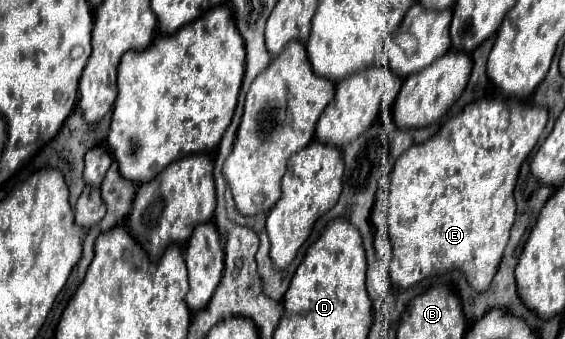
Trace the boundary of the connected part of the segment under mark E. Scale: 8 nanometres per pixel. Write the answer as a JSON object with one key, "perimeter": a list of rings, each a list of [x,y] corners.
{"perimeter":[[[502,98],[478,100],[448,120],[430,140],[408,148],[396,160],[386,196],[386,236],[392,246],[390,276],[400,290],[448,270],[464,272],[476,292],[484,292],[490,286],[514,224],[514,184],[520,166],[544,132],[546,120],[546,108],[536,104],[530,106],[520,100],[506,102]]]}

